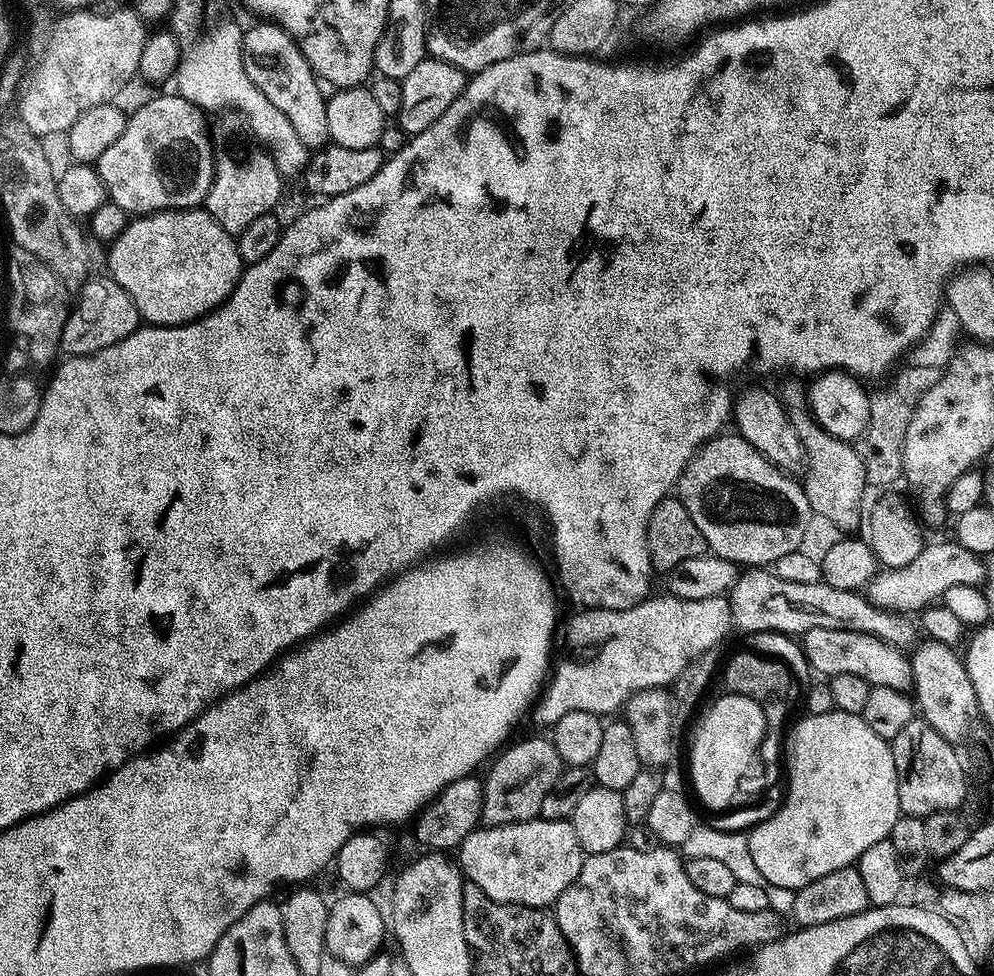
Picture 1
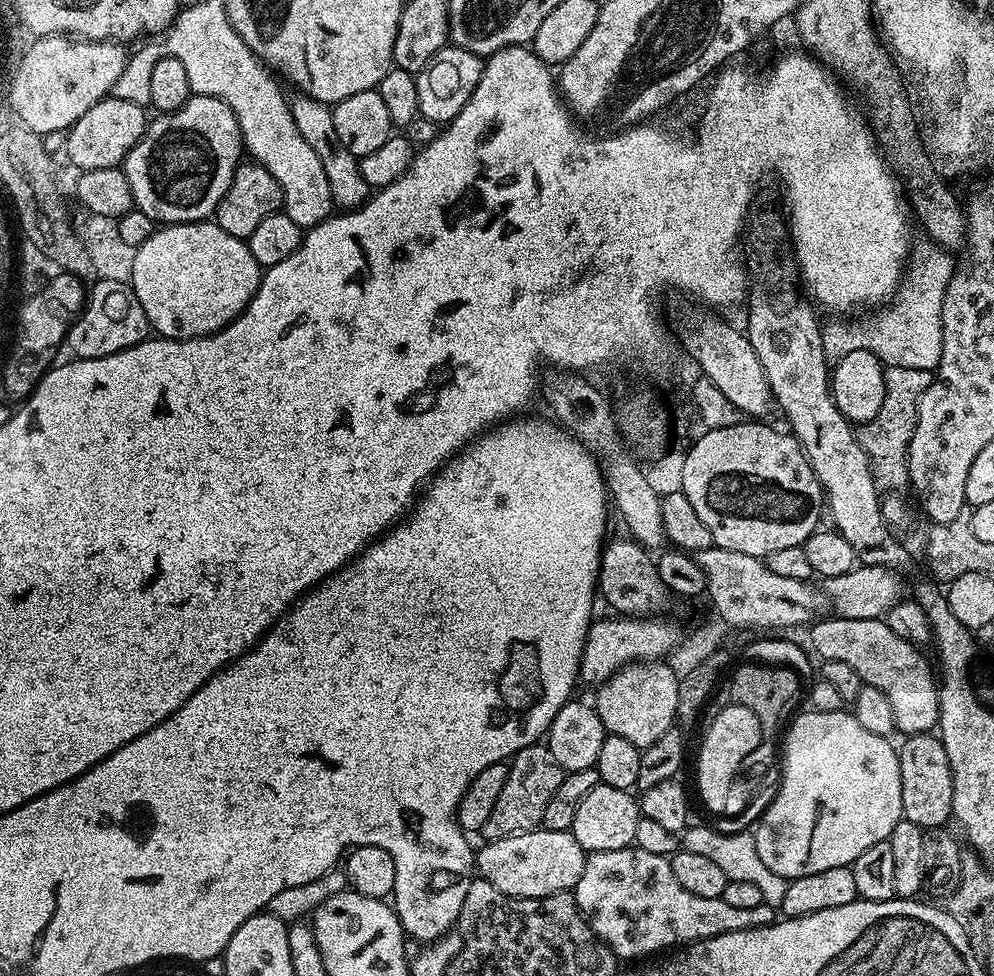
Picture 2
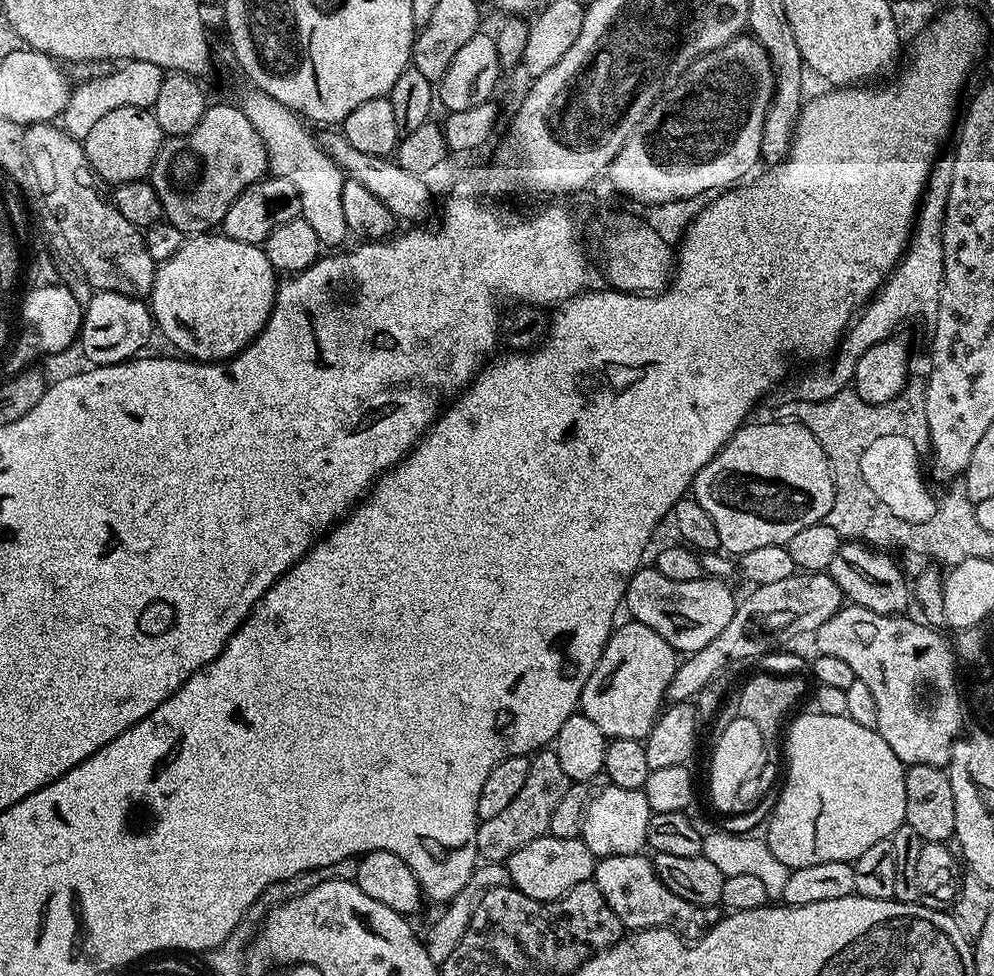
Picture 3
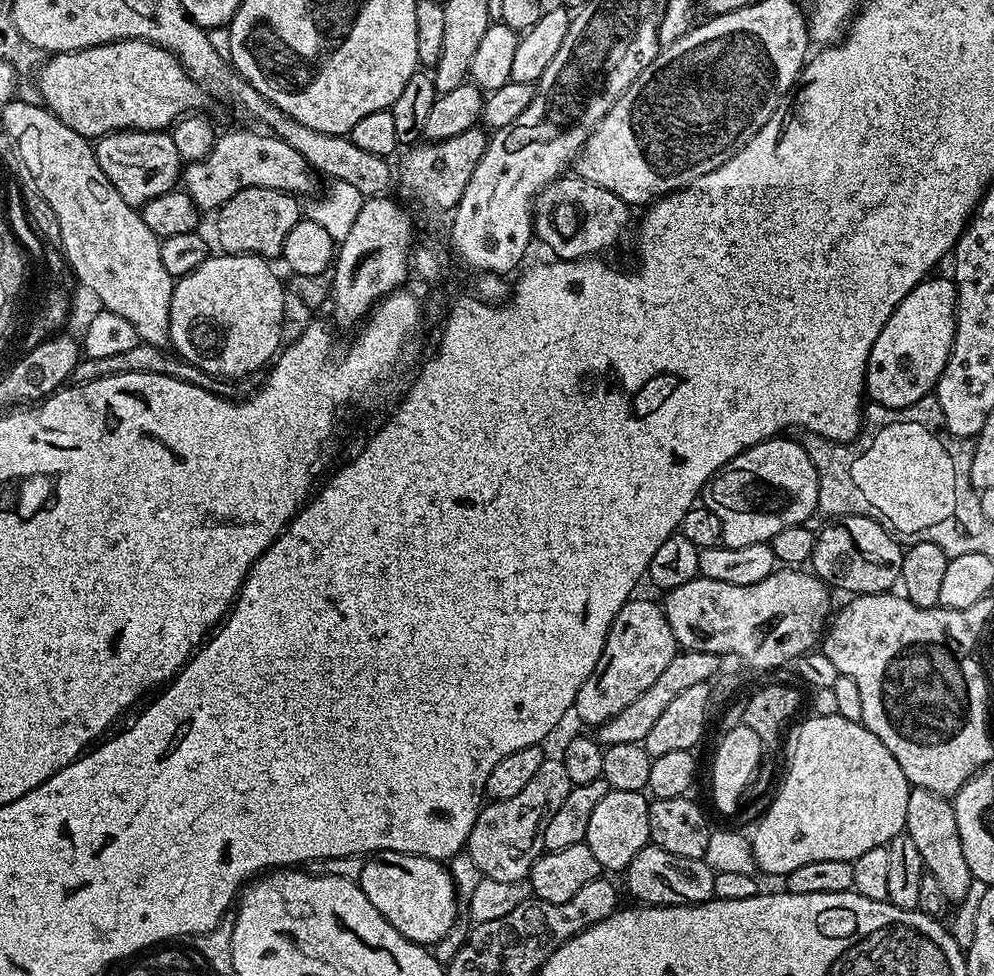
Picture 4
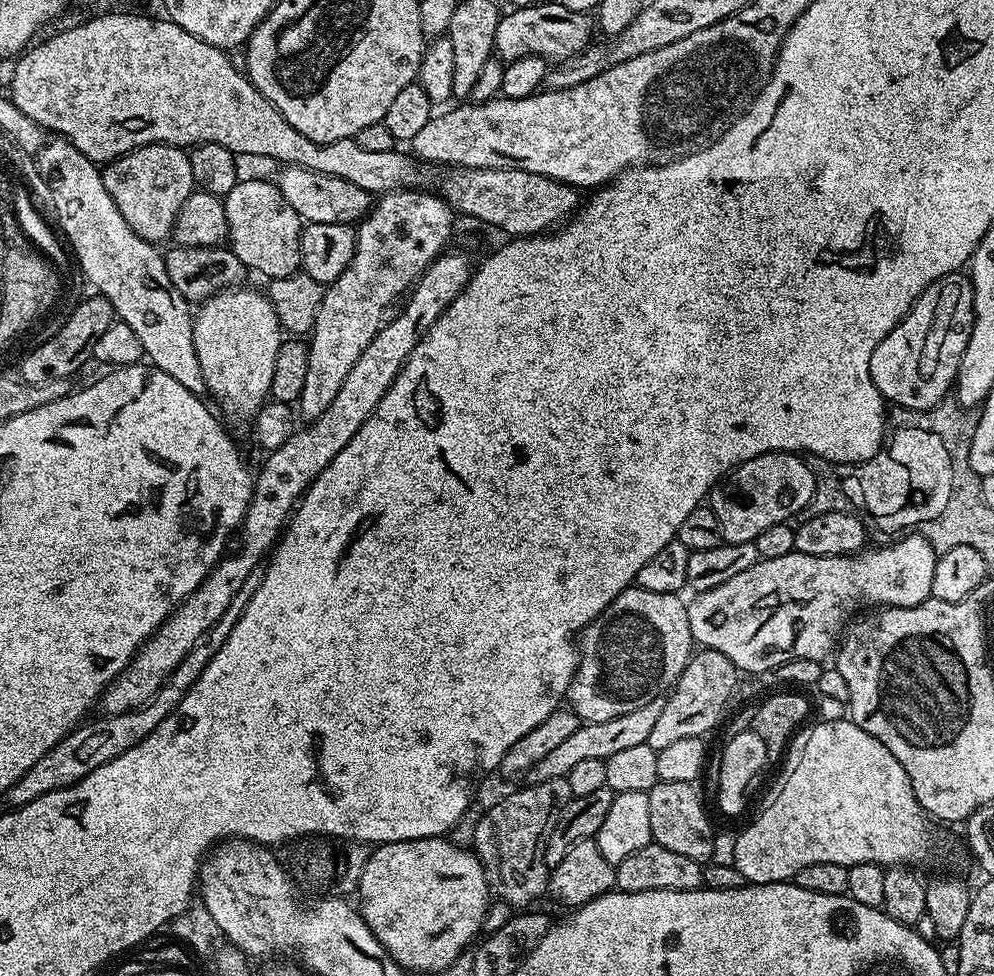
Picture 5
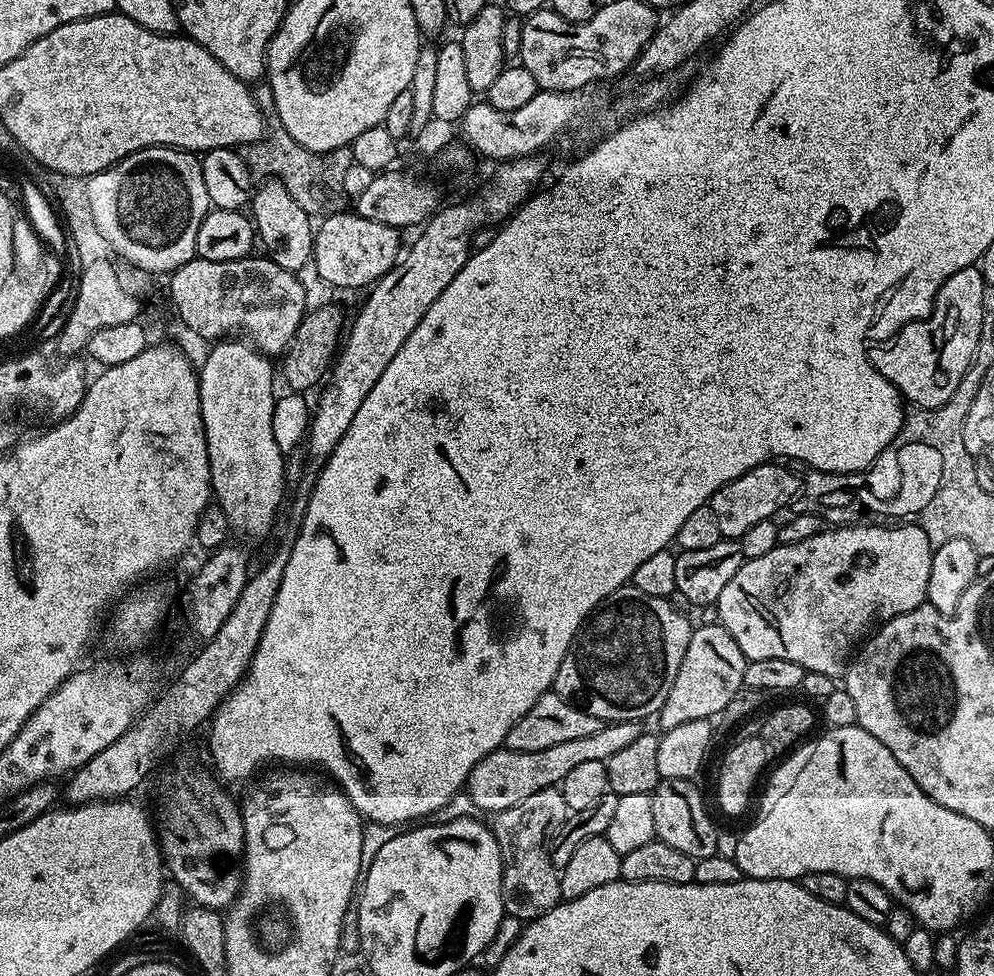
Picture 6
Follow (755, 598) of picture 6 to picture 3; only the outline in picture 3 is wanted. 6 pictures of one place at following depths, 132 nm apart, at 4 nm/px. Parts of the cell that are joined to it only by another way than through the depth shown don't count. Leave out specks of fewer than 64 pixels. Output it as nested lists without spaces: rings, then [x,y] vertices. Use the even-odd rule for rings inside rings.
[[[644,566],[629,578],[623,607],[626,612],[628,608],[629,614],[632,615],[629,617],[635,623],[650,626],[650,630],[662,634],[662,638],[666,638],[666,642],[670,642],[670,646],[675,648],[677,653],[691,654],[702,650],[702,646],[706,646],[706,642],[714,642],[714,638],[718,638],[718,634],[722,634],[722,630],[726,630],[726,626],[730,626],[730,618],[734,614],[738,600],[737,597],[732,597],[731,590],[724,584],[727,583],[720,578],[701,578],[694,582],[673,582],[654,566],[648,566],[648,568]]]

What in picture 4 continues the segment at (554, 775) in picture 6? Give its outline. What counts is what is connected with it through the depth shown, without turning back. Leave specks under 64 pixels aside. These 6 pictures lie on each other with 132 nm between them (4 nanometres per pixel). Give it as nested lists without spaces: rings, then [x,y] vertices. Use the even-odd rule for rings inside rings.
[[[677,651],[670,666],[666,666],[666,670],[662,670],[661,676],[636,701],[630,702],[630,706],[626,706],[626,710],[614,714],[614,718],[602,722],[595,729],[595,739],[604,746],[619,746],[622,742],[643,744],[646,734],[650,734],[654,722],[658,722],[658,718],[665,712],[666,706],[670,706],[670,702],[674,702],[674,698],[678,698],[678,694],[682,694],[682,690],[690,690],[690,686],[708,684],[721,671],[720,660],[721,657],[715,652]]]

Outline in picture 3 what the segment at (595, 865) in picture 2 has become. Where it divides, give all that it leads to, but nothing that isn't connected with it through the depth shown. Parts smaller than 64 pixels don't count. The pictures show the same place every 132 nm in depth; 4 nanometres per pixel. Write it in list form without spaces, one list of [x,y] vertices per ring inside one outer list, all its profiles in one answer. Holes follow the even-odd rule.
[[[647,855],[606,856],[596,861],[594,882],[602,892],[602,898],[618,914],[625,929],[639,930],[641,928],[700,928],[704,930],[709,925],[717,924],[722,912],[719,907],[709,909],[698,908],[695,904],[686,902],[686,898],[678,898],[678,894],[666,890],[652,866]]]

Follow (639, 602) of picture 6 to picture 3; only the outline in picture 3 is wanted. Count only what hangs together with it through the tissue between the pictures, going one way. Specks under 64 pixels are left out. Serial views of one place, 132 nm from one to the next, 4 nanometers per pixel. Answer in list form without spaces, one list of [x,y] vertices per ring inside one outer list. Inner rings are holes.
[[[621,623],[608,637],[598,666],[586,678],[579,711],[609,740],[643,741],[662,711],[670,678],[676,673],[678,653],[650,626],[627,623]]]

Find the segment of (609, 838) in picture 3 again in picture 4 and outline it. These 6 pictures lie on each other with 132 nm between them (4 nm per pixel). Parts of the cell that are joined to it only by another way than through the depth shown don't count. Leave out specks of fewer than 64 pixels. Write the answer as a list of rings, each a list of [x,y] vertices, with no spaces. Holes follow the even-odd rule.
[[[609,790],[606,798],[598,802],[598,807],[592,811],[590,823],[586,826],[586,838],[590,854],[598,858],[601,869],[608,868],[616,874],[623,873],[628,863],[648,845],[650,834],[650,814],[648,813],[649,797],[644,792],[630,790]]]

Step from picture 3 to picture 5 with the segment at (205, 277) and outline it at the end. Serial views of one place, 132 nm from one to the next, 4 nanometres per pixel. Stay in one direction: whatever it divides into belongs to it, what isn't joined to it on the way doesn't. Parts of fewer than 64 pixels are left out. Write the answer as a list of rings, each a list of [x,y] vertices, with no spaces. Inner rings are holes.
[[[244,287],[225,288],[223,292],[216,292],[203,301],[194,312],[192,337],[194,350],[198,350],[198,366],[202,366],[202,374],[206,378],[210,396],[220,403],[219,411],[221,413],[224,411],[232,420],[248,422],[269,399],[274,360],[282,341],[282,327],[275,306],[269,297],[263,291],[255,292],[252,288]]]

